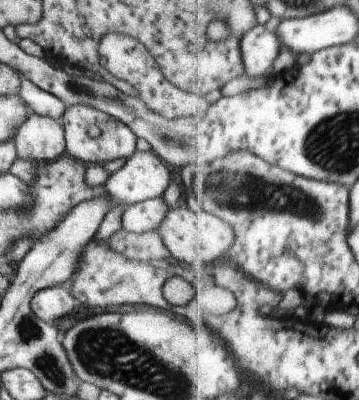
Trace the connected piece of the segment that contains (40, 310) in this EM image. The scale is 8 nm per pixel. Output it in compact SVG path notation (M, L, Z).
M54 284L36 293L32 297L30 307L42 321L50 324L68 315L76 305L74 305L72 293L68 293L64 287L61 287L61 284Z

